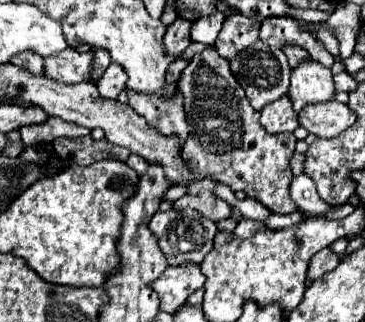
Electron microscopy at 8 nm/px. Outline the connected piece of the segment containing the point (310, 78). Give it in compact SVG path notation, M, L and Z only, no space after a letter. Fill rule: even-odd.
M309 59L291 71L289 97L293 109L299 113L307 105L335 99L335 83L331 69Z

